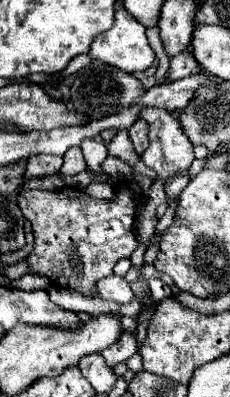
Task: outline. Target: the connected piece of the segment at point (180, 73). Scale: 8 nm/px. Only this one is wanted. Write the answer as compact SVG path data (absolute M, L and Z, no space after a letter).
M184 48L184 52L180 52L180 54L176 54L176 56L170 58L170 68L166 72L166 82L180 80L184 76L198 76L198 74L210 76L208 72L204 72L200 68L200 64L196 62L196 58L192 56L192 50L190 48Z

